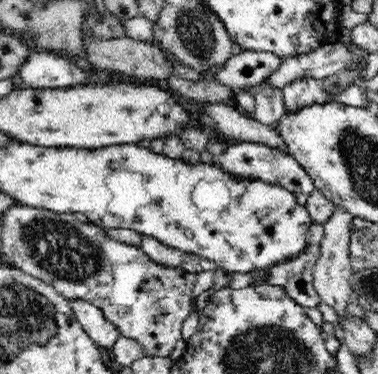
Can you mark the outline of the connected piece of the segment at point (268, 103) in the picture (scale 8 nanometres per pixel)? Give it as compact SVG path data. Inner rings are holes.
M263 86L255 95L254 118L261 124L277 130L280 119L285 116L282 89Z

